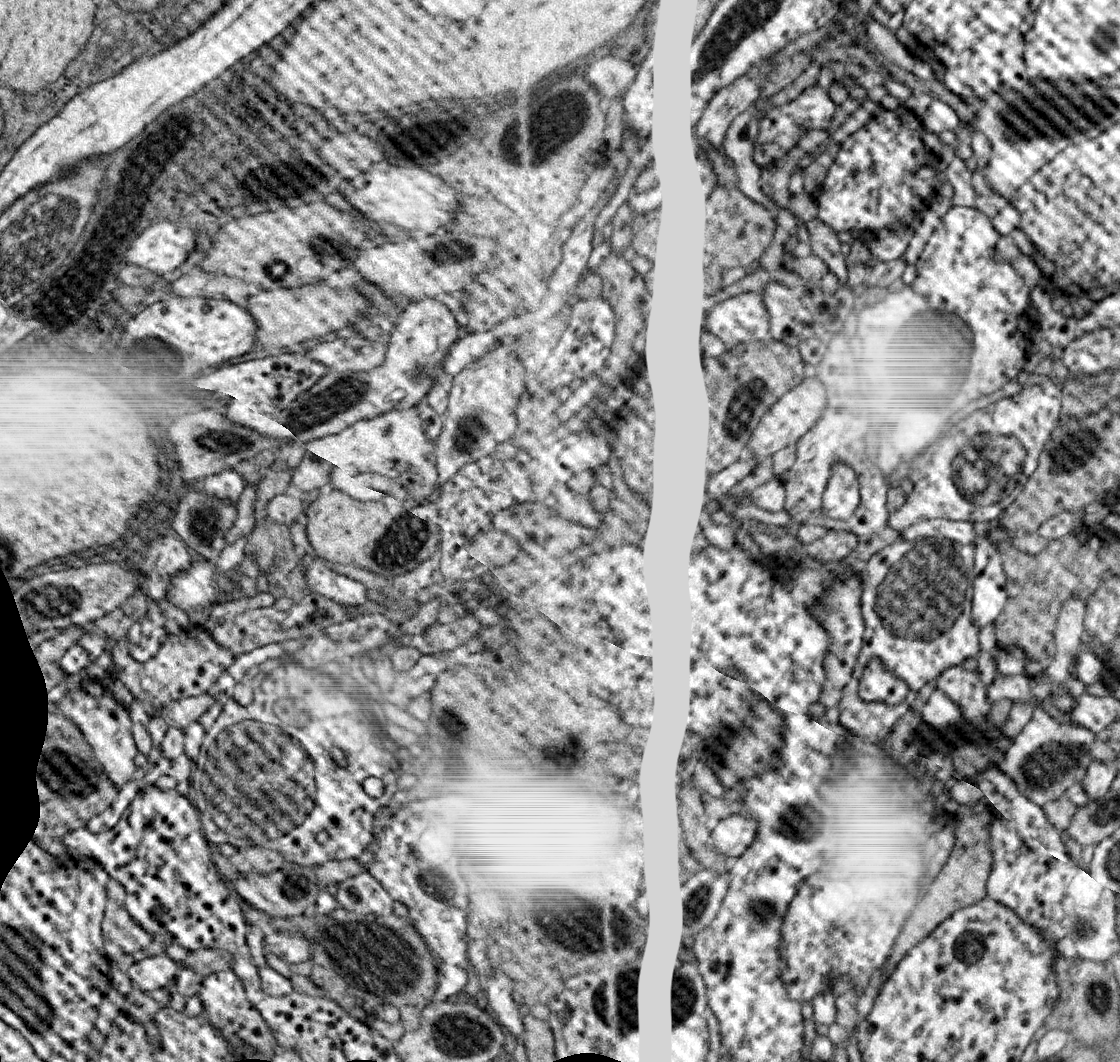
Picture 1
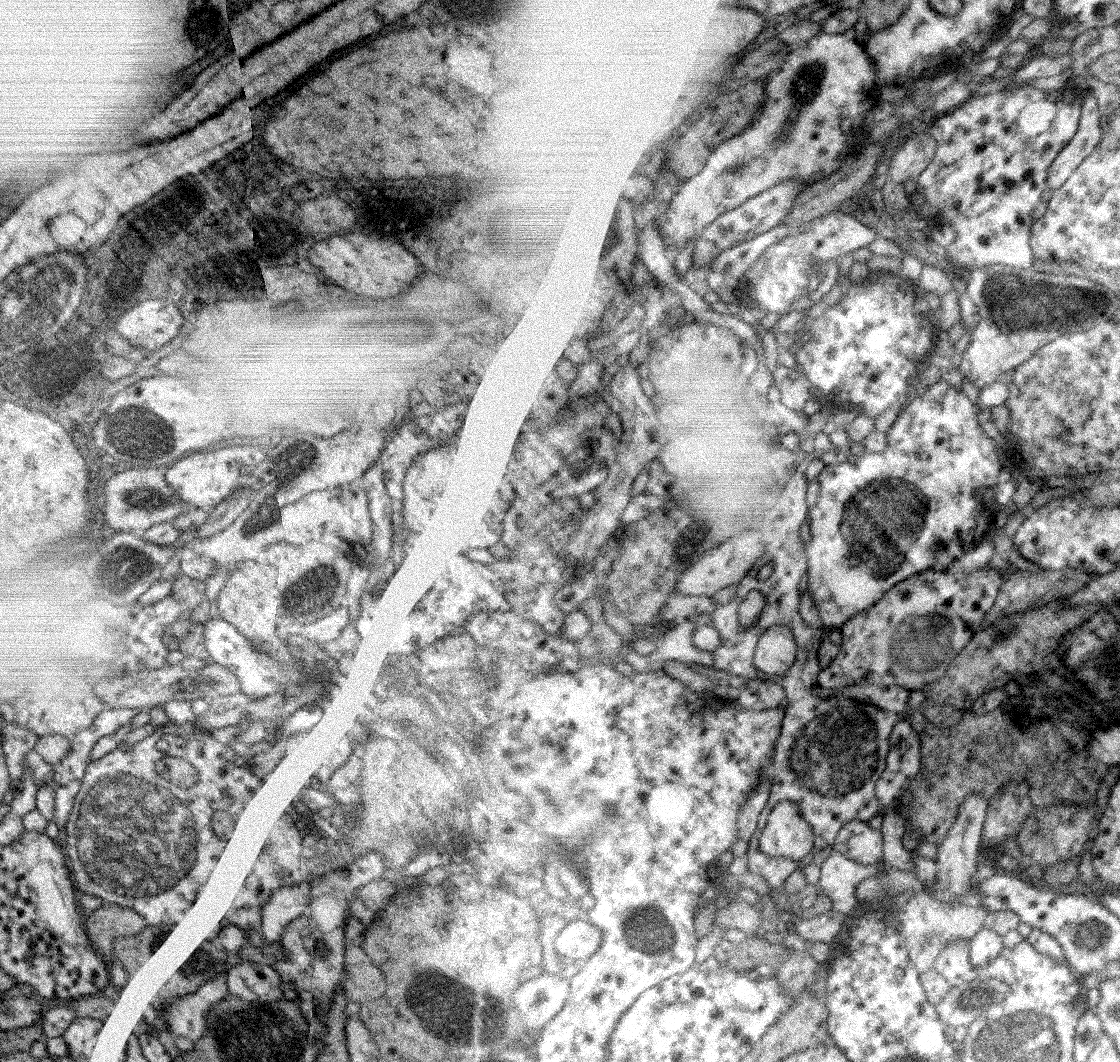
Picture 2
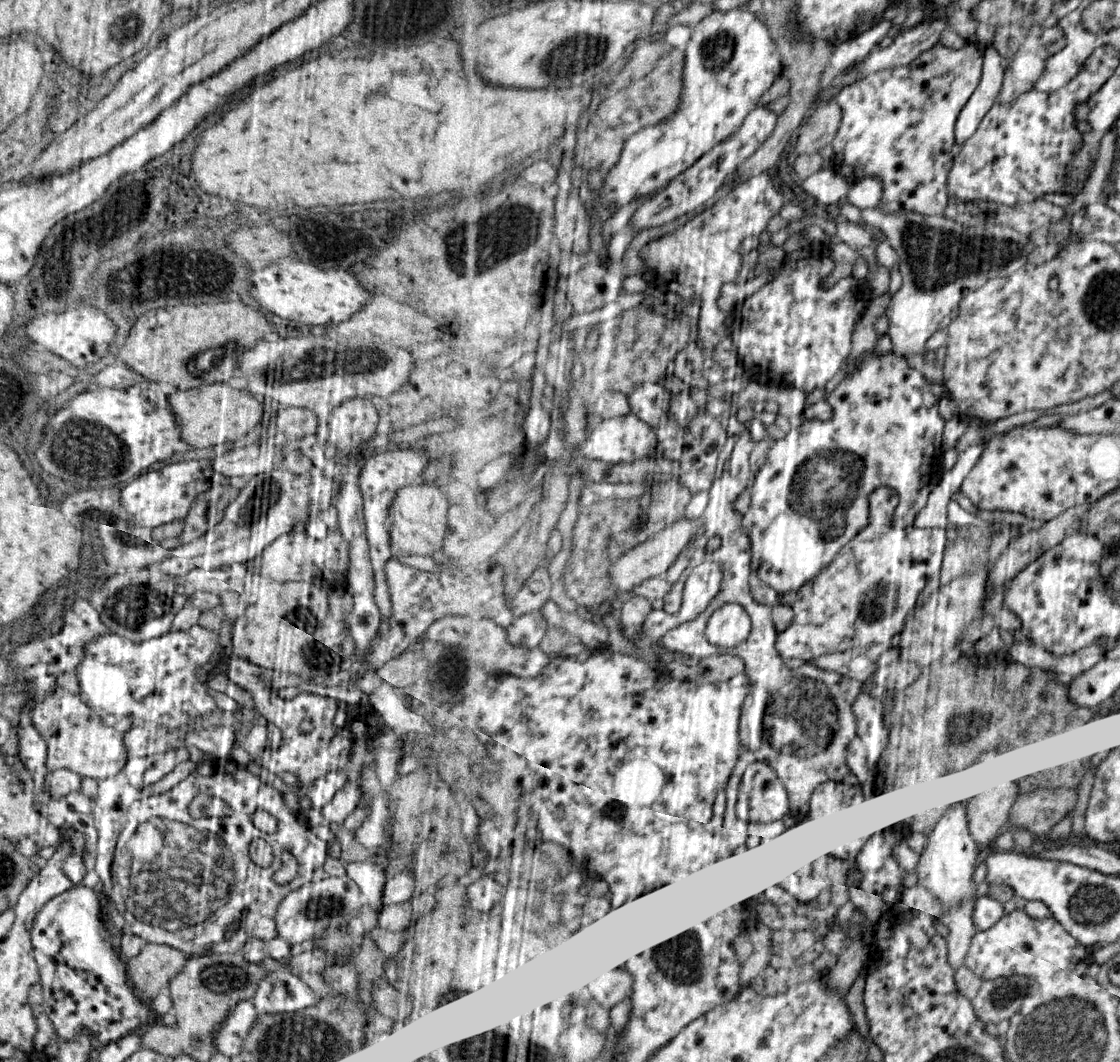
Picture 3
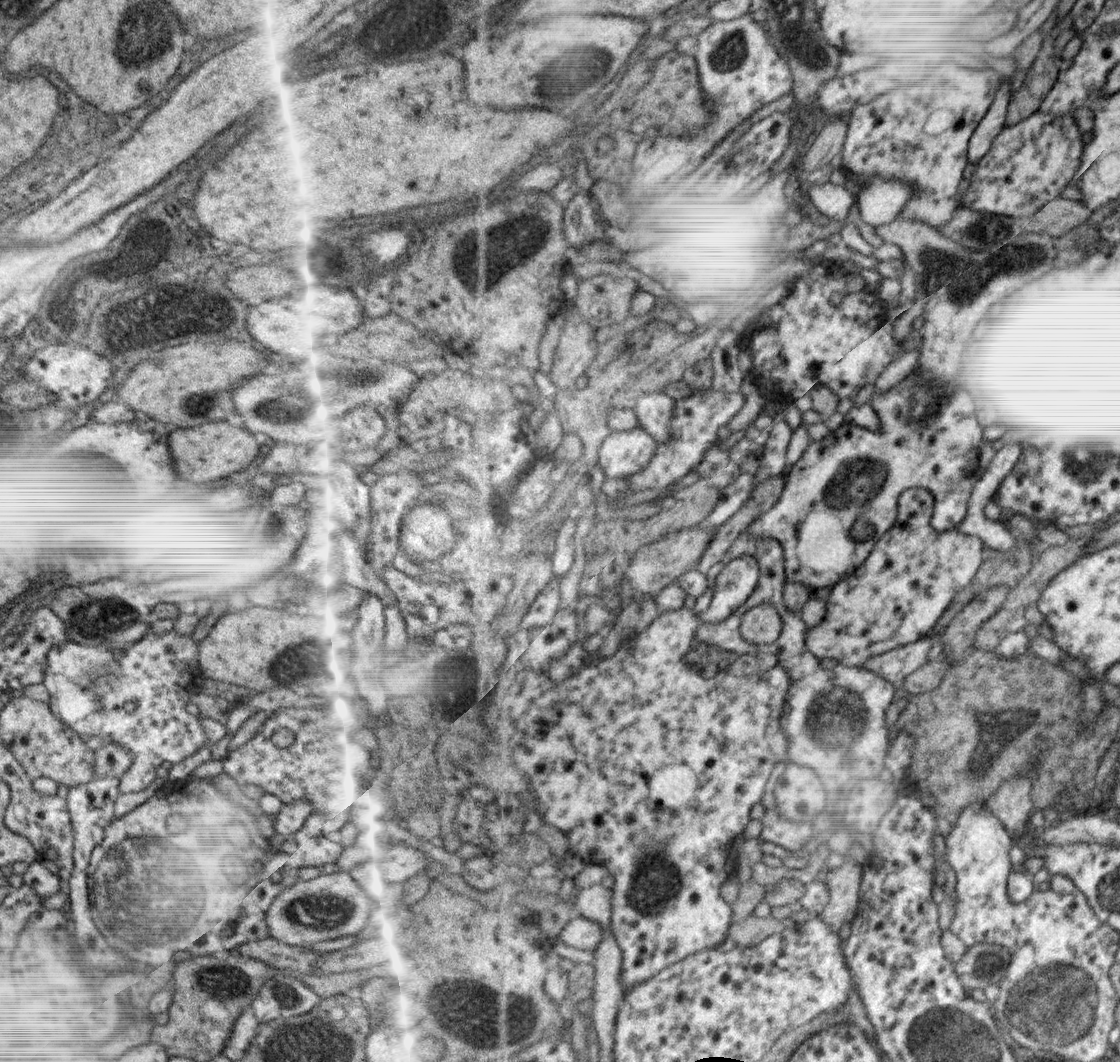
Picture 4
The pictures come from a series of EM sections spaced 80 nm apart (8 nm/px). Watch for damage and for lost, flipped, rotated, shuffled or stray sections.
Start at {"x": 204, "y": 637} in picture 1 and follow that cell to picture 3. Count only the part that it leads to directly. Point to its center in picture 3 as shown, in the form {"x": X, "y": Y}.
{"x": 76, "y": 740}

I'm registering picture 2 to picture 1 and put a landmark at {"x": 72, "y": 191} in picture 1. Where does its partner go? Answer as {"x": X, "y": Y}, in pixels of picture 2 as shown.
{"x": 80, "y": 255}

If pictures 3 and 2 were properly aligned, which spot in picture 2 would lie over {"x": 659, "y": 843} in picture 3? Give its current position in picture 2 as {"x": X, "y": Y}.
{"x": 649, "y": 847}

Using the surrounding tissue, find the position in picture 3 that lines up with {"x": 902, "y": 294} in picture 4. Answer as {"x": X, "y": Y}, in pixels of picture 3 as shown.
{"x": 890, "y": 275}

